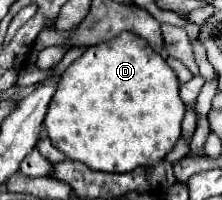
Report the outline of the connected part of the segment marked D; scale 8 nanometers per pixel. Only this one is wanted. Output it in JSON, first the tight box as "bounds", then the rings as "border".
{"bounds":[44,33,186,173],"border":[[[120,33],[110,41],[88,47],[66,71],[48,105],[44,127],[56,149],[68,159],[82,161],[88,167],[112,173],[132,171],[136,167],[162,161],[180,139],[180,125],[186,113],[178,95],[178,77],[162,55],[154,53],[144,39],[132,33]]]}

